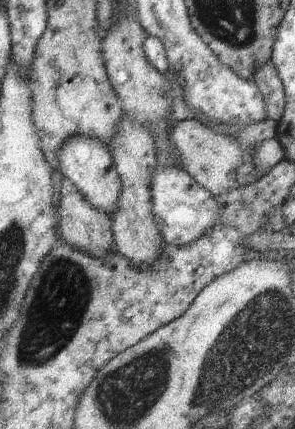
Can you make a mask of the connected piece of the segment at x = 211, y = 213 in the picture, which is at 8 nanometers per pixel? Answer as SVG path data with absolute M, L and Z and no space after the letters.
M158 164L154 178L152 178L150 194L152 194L154 204L154 216L156 216L157 224L161 228L165 244L190 245L201 238L206 230L217 225L221 219L216 198L182 169Z

